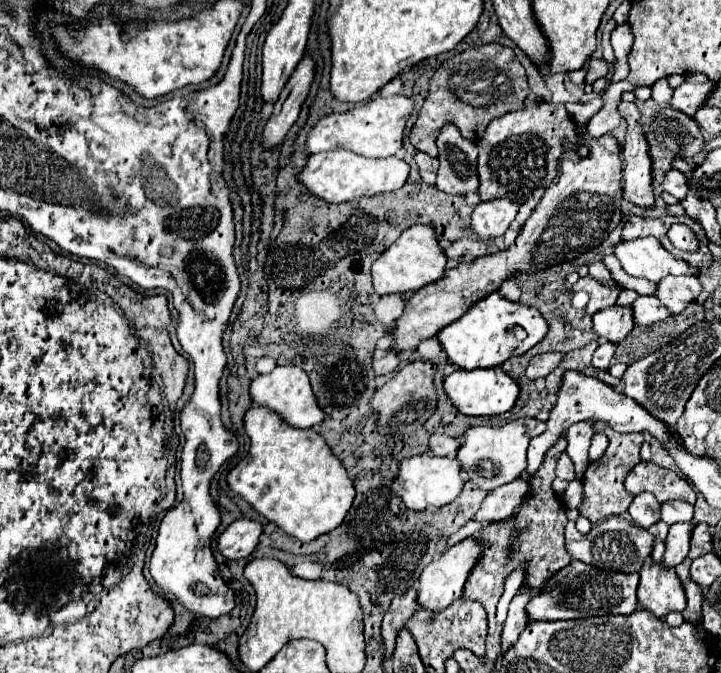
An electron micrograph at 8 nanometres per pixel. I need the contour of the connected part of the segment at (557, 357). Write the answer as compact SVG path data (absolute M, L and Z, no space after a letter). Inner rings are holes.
M543 353L543 355L535 355L529 365L527 365L527 377L531 381L535 379L541 379L541 377L547 377L557 365L559 361L563 359L563 353Z

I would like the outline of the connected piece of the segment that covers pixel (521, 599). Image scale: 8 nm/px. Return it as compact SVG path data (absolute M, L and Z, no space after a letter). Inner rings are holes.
M529 593L517 595L517 597L513 597L513 601L509 605L509 615L507 615L507 621L503 623L503 633L501 633L501 649L503 649L503 653L519 639L519 633L529 623L527 615L523 615L523 605L527 603L529 597L531 597Z

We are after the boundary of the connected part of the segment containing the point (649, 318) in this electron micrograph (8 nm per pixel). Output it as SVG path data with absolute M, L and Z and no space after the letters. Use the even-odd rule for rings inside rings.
M643 295L631 303L631 309L633 309L635 325L651 325L669 315L669 311L659 303L659 299L643 297Z

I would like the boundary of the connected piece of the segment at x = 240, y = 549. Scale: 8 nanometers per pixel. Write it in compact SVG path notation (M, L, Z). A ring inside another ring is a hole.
M239 517L233 521L217 539L217 551L227 559L245 559L253 553L255 545L259 543L261 525L257 521Z

